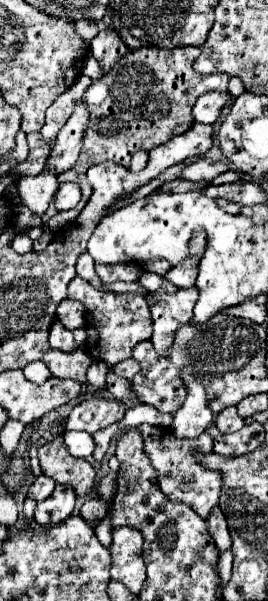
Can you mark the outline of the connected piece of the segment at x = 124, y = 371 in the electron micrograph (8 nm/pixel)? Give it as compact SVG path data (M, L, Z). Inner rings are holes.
M128 358L128 360L122 360L120 364L116 364L112 370L114 370L116 376L132 380L132 376L136 376L140 372L140 364L136 364L134 358Z

